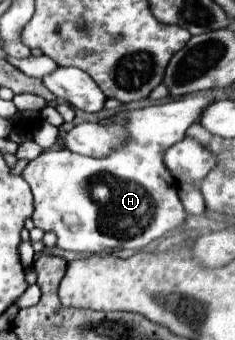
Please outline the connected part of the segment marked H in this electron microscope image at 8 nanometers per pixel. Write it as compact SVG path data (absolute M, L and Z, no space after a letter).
M187 96L179 100L167 100L141 110L129 110L117 118L103 118L99 124L123 126L127 130L127 142L115 152L103 158L91 158L81 154L69 154L69 150L45 150L41 156L31 160L23 170L23 178L31 186L35 198L35 212L31 220L41 230L53 230L57 234L57 246L75 252L107 252L115 248L141 250L165 232L181 226L187 218L183 204L177 196L177 182L163 164L163 154L175 142L185 138L185 130L197 122L203 108L211 102L205 96Z

